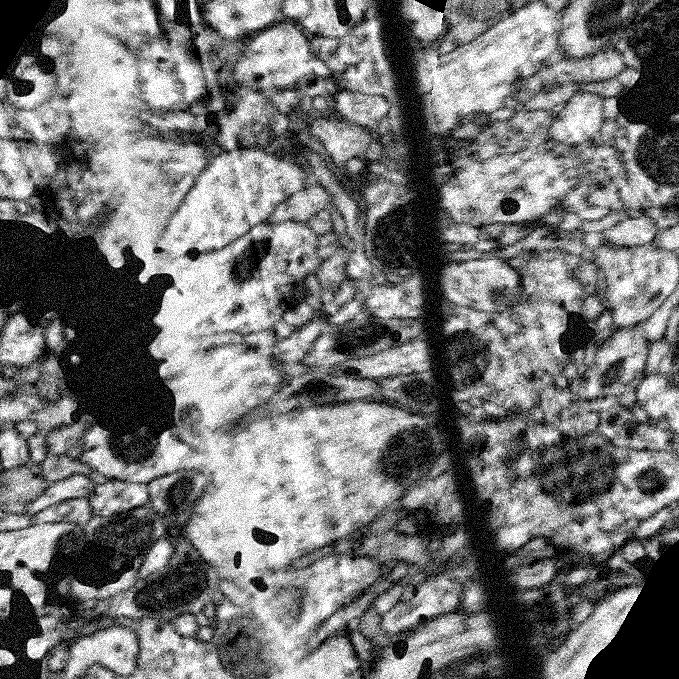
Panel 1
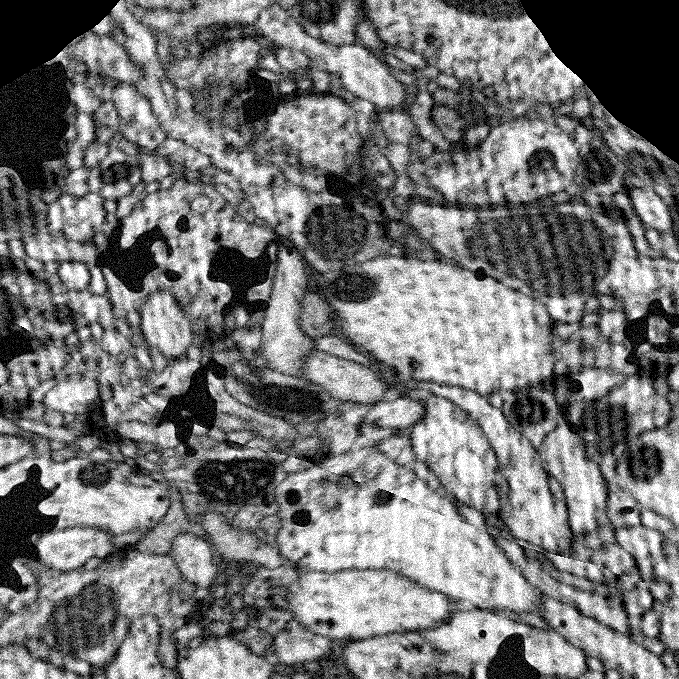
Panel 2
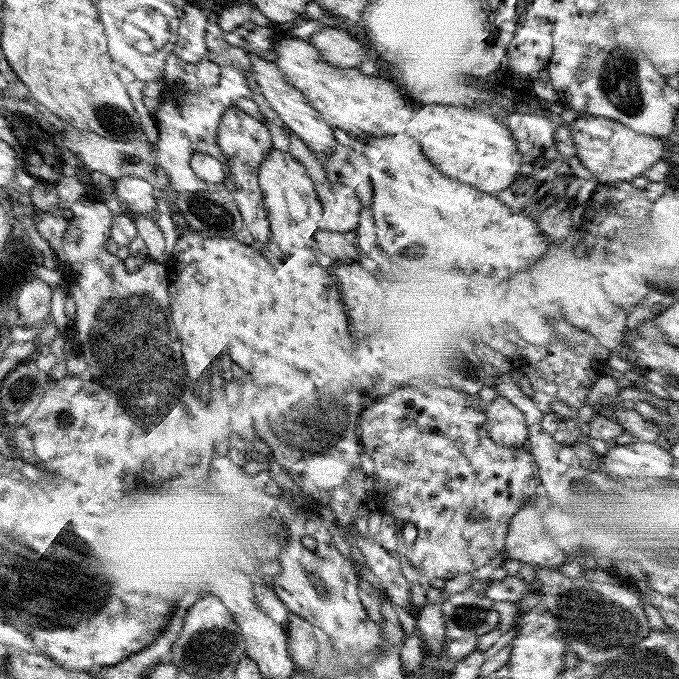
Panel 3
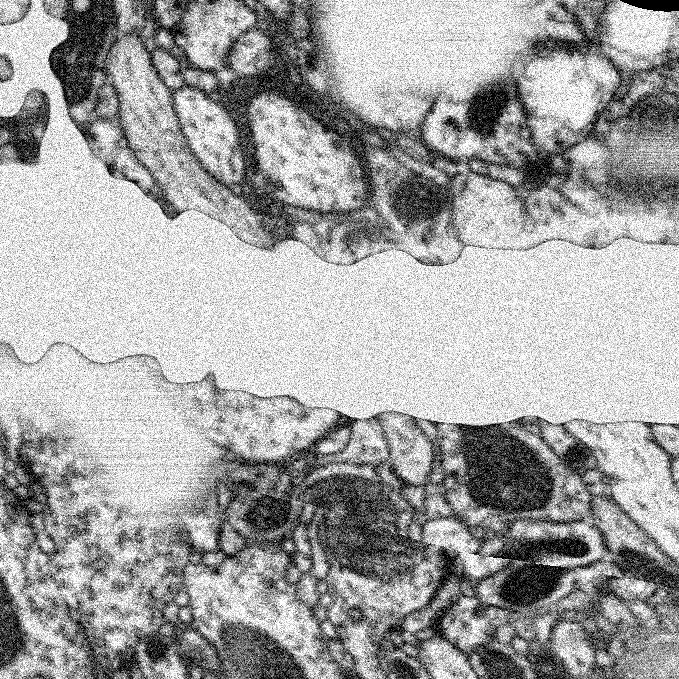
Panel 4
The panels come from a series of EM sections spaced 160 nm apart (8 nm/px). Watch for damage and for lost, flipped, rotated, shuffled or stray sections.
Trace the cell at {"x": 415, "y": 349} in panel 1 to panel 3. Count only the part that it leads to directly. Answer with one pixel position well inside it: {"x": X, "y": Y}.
{"x": 364, "y": 297}

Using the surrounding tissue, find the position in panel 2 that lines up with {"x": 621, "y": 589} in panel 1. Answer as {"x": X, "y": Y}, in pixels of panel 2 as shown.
{"x": 256, "y": 0}

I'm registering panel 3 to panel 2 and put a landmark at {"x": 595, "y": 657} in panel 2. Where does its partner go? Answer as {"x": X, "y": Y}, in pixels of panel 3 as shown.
{"x": 281, "y": 56}

